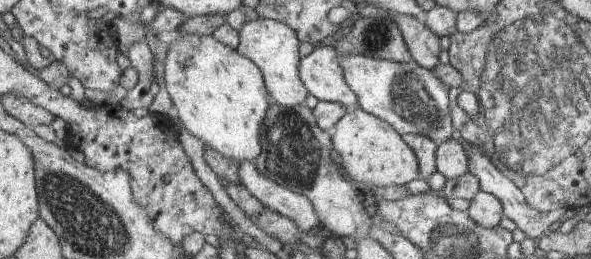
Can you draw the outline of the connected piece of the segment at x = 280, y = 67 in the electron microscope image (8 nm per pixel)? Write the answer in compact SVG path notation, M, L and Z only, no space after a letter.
M257 19L245 23L239 31L239 35L240 46L238 51L240 55L252 59L261 68L272 99L290 109L304 105L310 91L301 79L301 40L298 38L297 32L282 21Z

